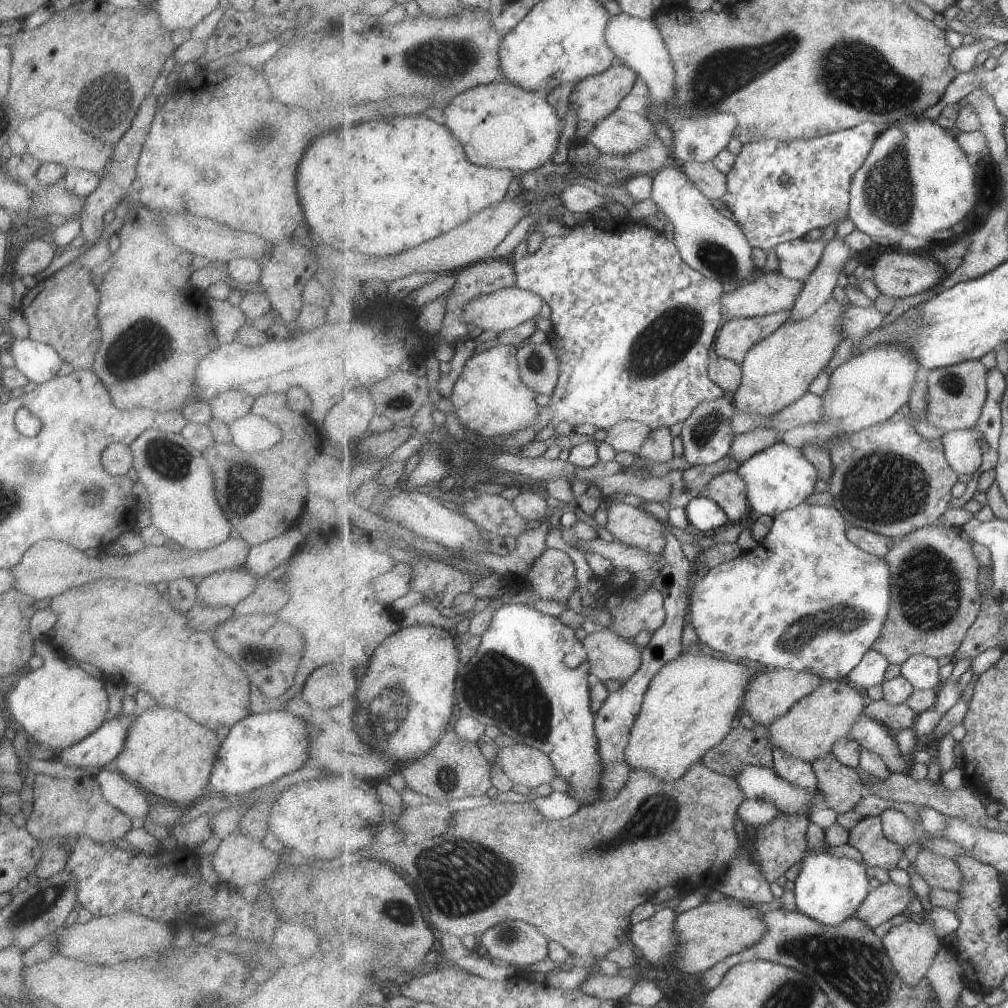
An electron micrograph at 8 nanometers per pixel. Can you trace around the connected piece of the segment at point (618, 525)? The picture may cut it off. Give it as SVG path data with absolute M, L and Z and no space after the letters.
M621 496L616 499L608 508L606 530L627 546L661 554L668 543L665 536L672 528L666 522L654 518L649 511L621 502Z

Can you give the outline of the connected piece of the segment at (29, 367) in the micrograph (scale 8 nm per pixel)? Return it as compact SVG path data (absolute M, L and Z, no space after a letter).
M29 337L13 338L5 347L13 358L15 368L35 384L55 377L63 363L53 348Z

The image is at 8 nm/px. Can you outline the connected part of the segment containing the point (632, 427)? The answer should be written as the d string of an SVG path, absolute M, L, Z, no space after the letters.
M625 419L616 422L606 429L604 442L609 444L616 453L629 451L637 454L645 440L651 434L651 428L645 422Z

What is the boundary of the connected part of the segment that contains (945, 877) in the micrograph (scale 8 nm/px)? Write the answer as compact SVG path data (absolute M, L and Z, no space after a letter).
M920 850L914 860L913 870L922 877L929 887L959 892L963 884L963 872L954 859L939 856L935 852Z

